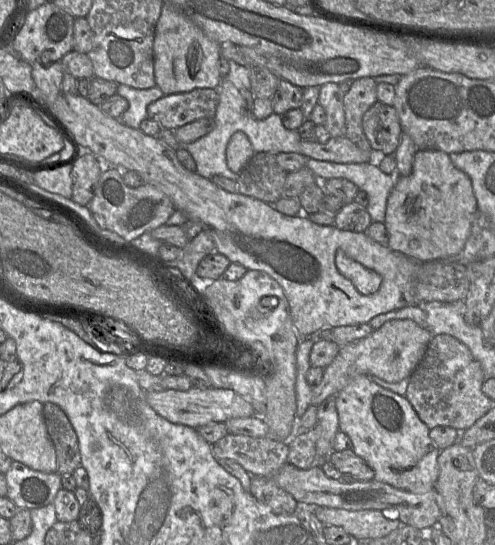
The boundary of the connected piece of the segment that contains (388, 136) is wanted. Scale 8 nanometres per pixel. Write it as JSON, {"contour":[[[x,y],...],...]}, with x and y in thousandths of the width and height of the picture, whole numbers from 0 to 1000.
{"contour":[[[762,185],[735,209],[731,233],[752,275],[778,284],[796,284],[802,275],[812,235],[796,194]]]}

